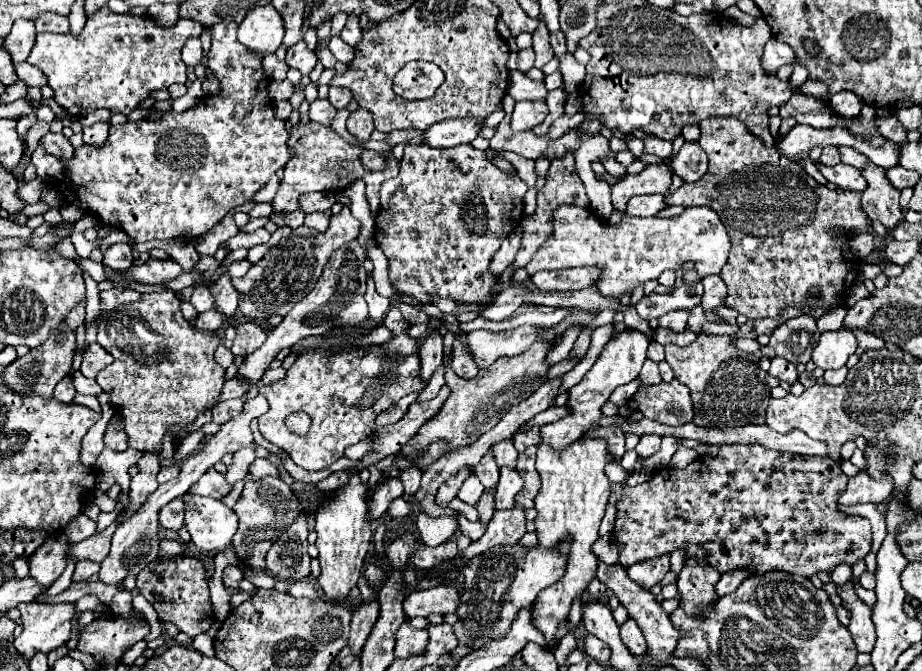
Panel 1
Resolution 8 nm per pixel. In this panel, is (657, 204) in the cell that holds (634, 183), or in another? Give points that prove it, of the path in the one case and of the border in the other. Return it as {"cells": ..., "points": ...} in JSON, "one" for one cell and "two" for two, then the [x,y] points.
{"cells":"two","points":[[625,213],[626,203],[633,196],[649,194],[664,195]]}

